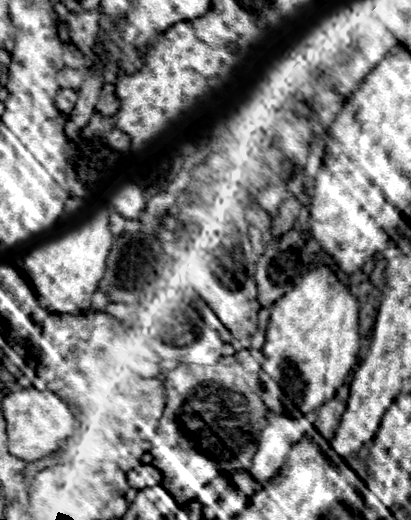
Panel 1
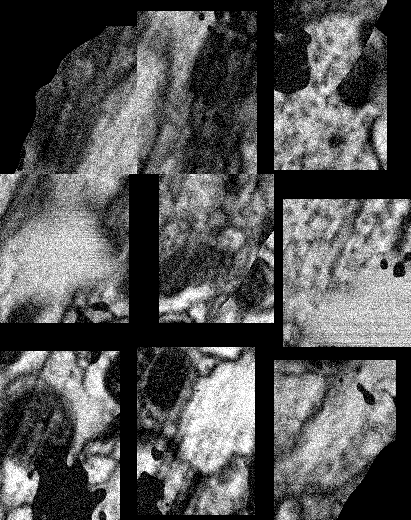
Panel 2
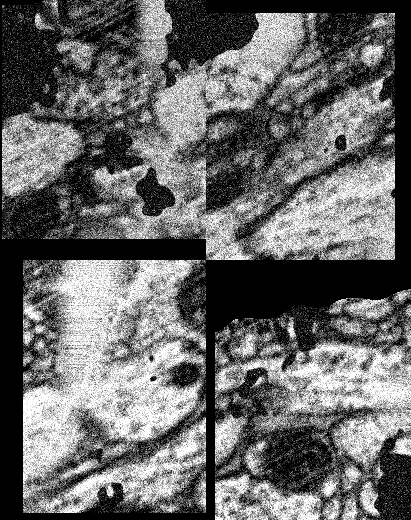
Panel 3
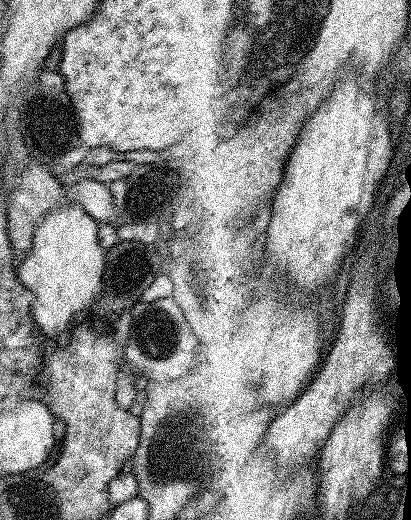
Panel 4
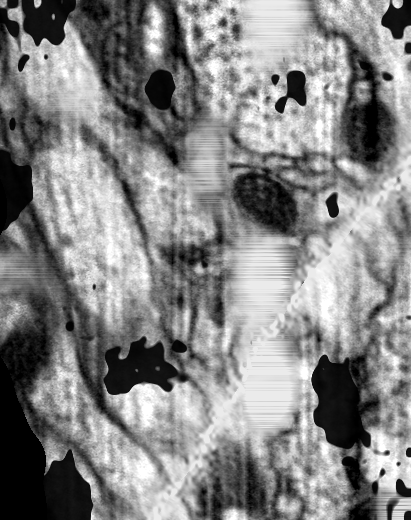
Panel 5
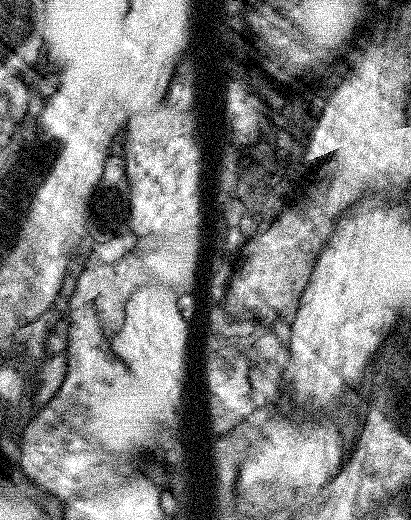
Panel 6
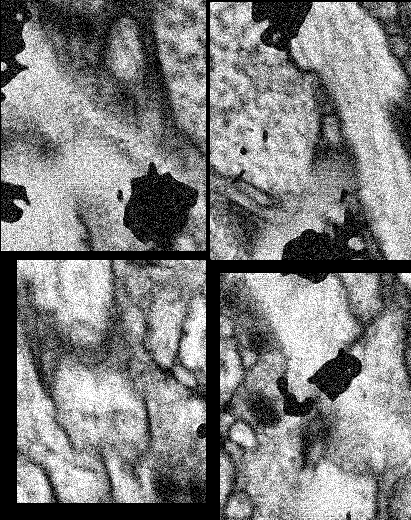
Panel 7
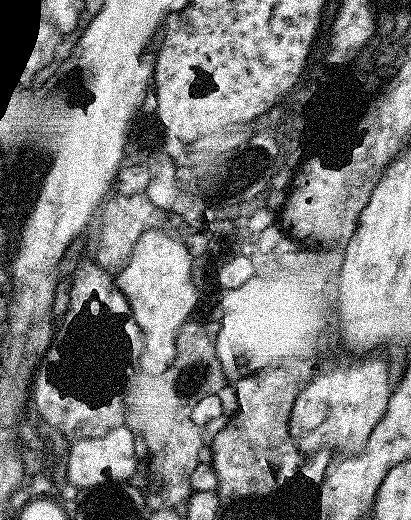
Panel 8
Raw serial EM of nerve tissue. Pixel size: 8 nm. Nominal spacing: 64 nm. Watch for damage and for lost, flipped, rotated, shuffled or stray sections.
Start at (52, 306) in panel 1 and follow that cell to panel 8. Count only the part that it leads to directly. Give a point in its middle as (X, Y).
(159, 283)

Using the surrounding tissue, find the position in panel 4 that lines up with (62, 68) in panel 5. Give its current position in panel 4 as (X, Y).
(351, 39)

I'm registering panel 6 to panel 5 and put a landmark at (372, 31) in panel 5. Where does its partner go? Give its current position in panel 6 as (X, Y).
(102, 108)

